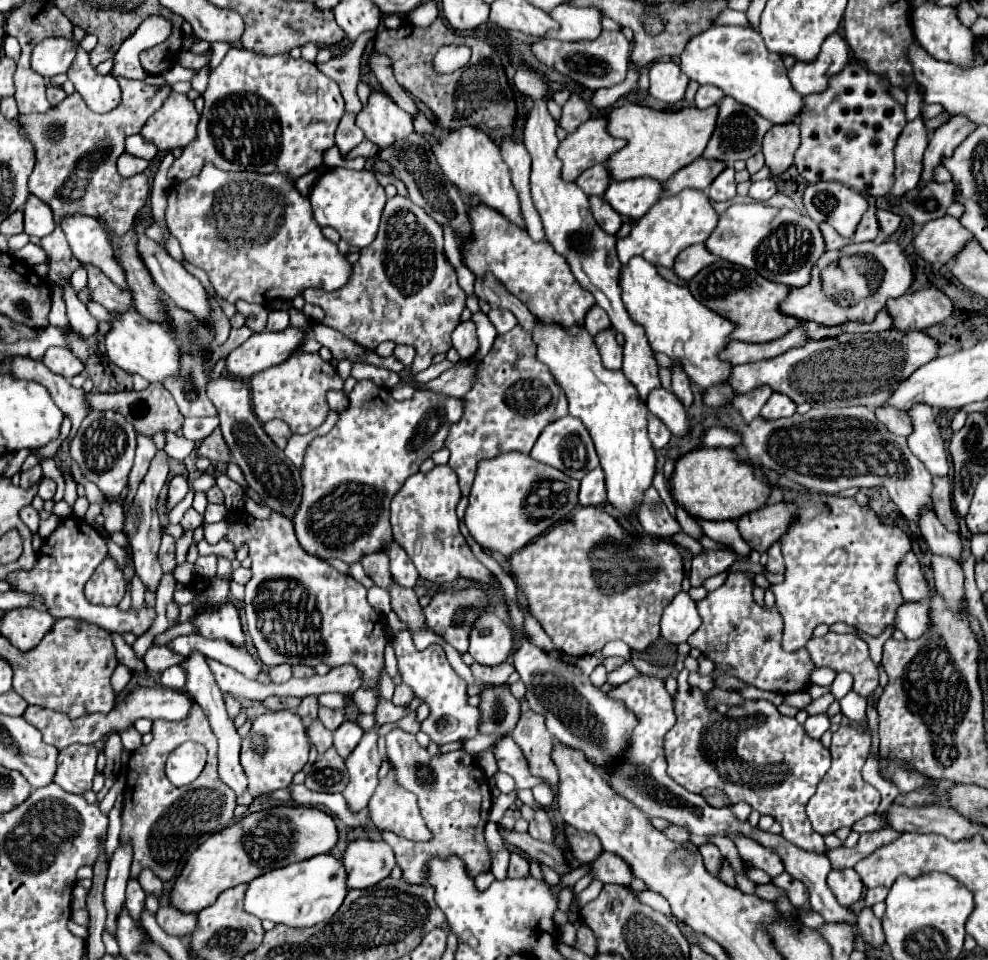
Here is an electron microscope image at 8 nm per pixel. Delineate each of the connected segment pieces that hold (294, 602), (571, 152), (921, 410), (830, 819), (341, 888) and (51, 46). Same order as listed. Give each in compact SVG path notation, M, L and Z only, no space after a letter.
M240 510L234 516L234 522L206 524L204 538L208 544L228 540L234 550L248 546L252 578L246 584L244 614L258 660L264 666L328 664L336 668L354 664L364 680L362 686L378 688L386 634L384 620L380 620L380 614L366 600L366 588L352 576L340 574L326 560L306 554L294 536L288 516L274 510L266 520Z
M596 116L578 126L576 132L568 134L566 140L558 146L558 158L562 158L562 178L568 182L578 178L584 170L594 164L610 160L610 154L616 154L626 146L620 138L606 134L608 130L606 116Z
M914 404L906 412L914 428L914 432L908 436L908 448L920 458L932 476L946 476L949 473L948 455L936 424L934 408L928 404Z
M840 726L830 744L832 766L818 784L816 794L808 800L808 818L816 832L832 834L842 826L852 826L858 818L870 816L878 810L880 792L862 780L862 766L870 754L870 736L856 726Z
M318 854L304 862L270 870L254 878L246 890L244 910L260 920L272 920L288 928L310 928L318 922L330 920L342 906L346 894L348 886L344 862L334 854Z
M52 36L32 50L32 68L42 74L44 78L52 78L56 74L68 72L74 56L76 56L78 42L74 38L64 36Z

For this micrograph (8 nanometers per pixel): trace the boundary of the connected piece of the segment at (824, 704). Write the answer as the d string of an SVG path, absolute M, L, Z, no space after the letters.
M826 694L826 696L818 698L818 700L812 700L804 710L806 710L810 716L812 716L812 714L820 714L820 712L826 712L832 702L834 702L834 696L832 696L832 694Z

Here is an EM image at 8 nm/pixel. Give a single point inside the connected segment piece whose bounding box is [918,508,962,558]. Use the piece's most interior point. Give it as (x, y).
(941, 541)

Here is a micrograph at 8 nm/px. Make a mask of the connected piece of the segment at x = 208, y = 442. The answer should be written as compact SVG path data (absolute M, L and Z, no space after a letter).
M216 428L208 438L204 438L196 452L198 452L198 458L208 458L212 462L228 462L230 460L230 450L222 438L220 428Z

